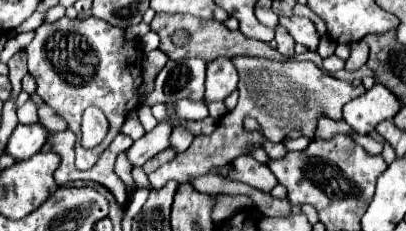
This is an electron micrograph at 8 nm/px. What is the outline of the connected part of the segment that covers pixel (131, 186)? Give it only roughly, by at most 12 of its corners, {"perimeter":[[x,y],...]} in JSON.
{"perimeter":[[123,154],[115,160],[115,174],[125,182],[129,208],[137,186],[131,178],[131,166]]}

